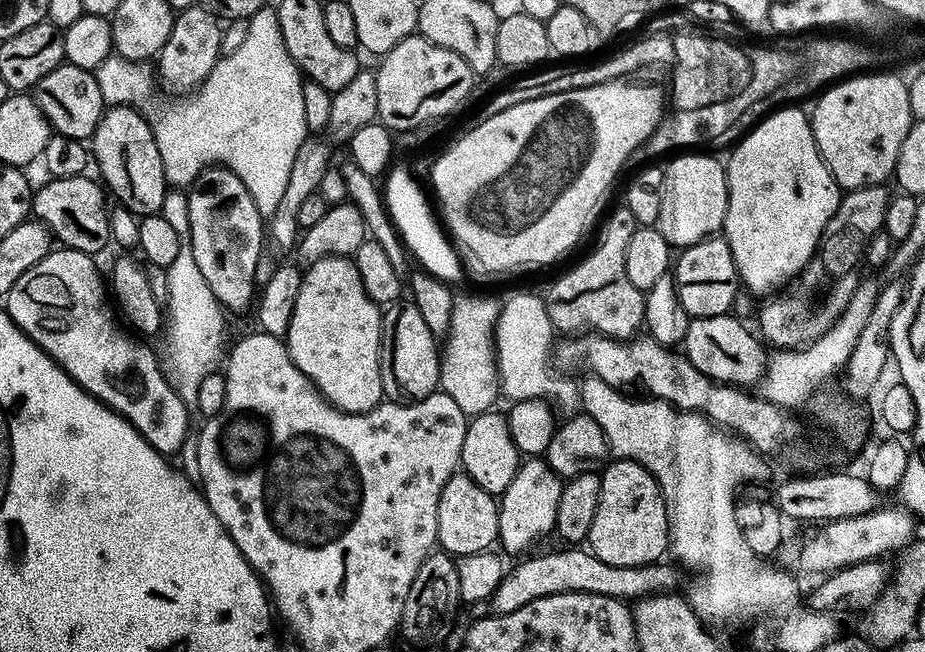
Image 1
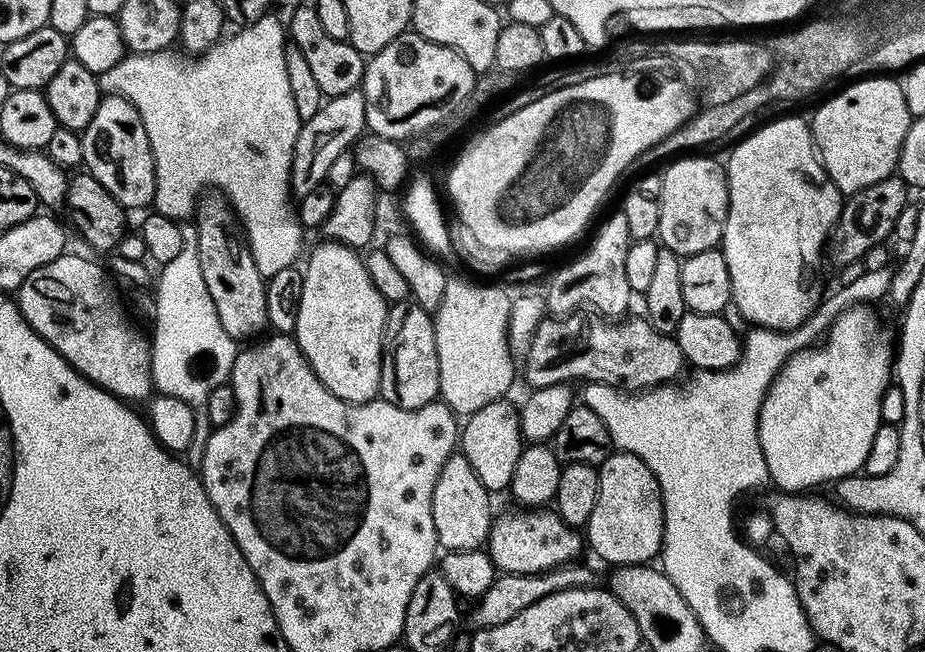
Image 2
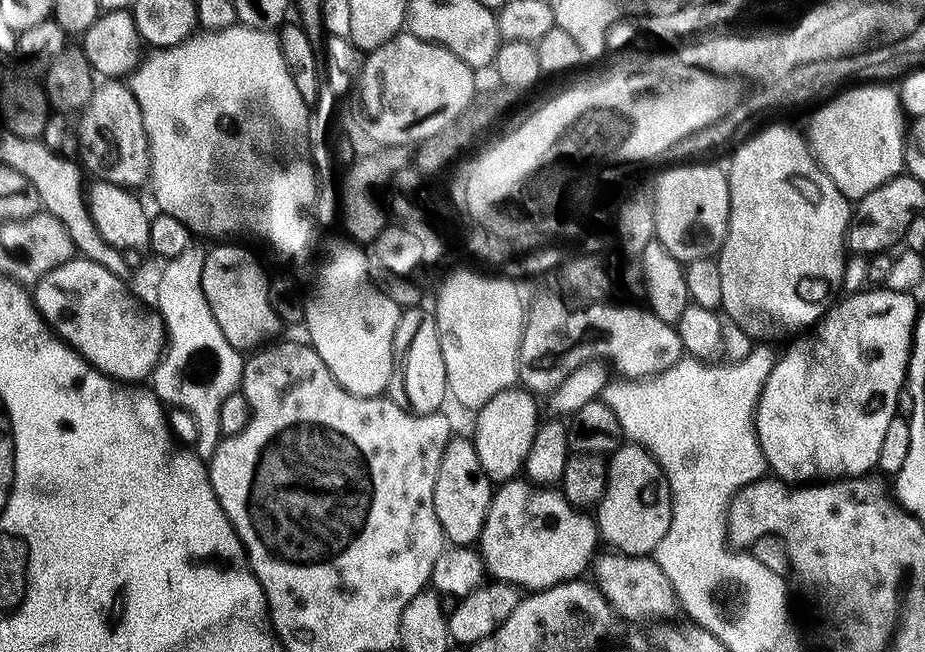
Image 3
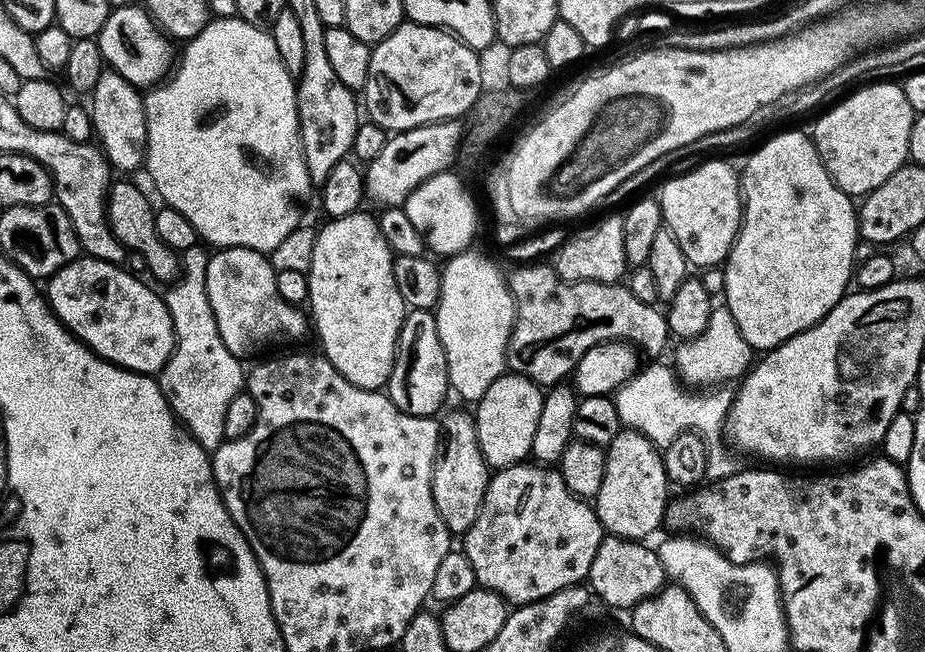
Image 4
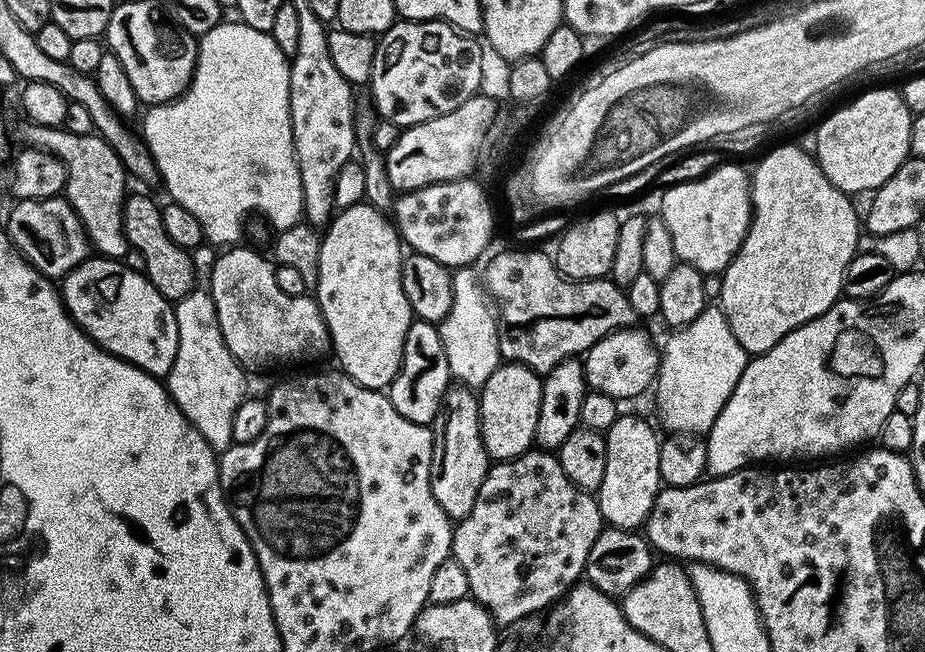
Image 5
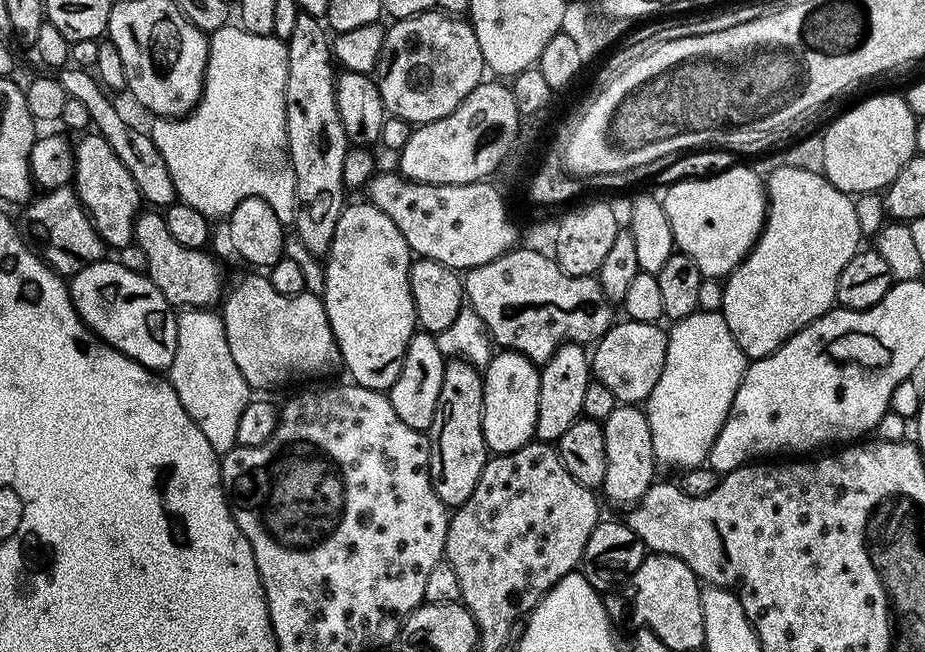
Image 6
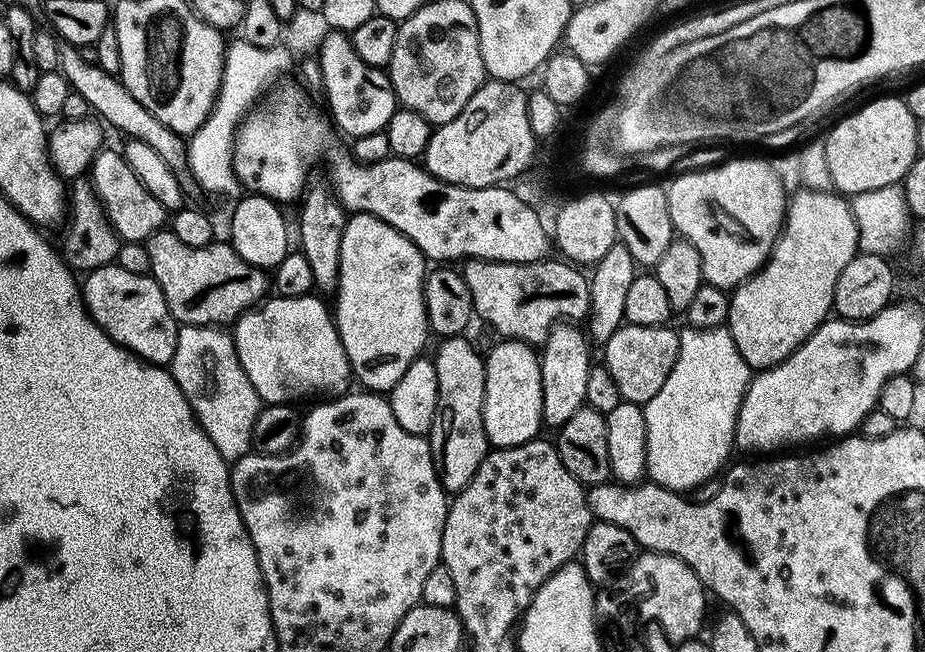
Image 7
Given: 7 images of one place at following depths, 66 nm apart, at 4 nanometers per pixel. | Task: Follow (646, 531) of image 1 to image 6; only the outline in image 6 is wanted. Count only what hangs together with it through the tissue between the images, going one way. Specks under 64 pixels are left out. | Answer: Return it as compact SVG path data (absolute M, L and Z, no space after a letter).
M617 403L616 408L610 410L610 418L606 418L602 423L606 438L606 478L602 492L616 504L635 505L657 479L658 463L651 441L648 415L643 407Z

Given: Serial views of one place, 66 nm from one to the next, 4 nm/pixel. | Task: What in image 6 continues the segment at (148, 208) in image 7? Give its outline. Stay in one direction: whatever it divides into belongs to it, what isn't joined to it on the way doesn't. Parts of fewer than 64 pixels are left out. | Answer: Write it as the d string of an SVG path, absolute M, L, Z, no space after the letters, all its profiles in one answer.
M99 134L91 135L82 137L80 141L77 139L74 144L74 187L105 245L119 250L133 243L136 218L142 211L142 197L134 178L130 178L130 170L126 170L126 166L118 162L118 154L110 150L110 142Z

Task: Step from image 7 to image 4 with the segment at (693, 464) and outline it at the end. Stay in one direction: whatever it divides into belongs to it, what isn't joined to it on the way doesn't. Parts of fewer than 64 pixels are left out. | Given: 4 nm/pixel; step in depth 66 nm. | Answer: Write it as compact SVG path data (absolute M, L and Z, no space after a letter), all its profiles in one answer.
M722 304L713 307L711 318L700 336L683 341L678 347L674 368L681 381L690 386L718 386L727 383L726 380L739 379L754 362L753 348L742 338L733 315Z

